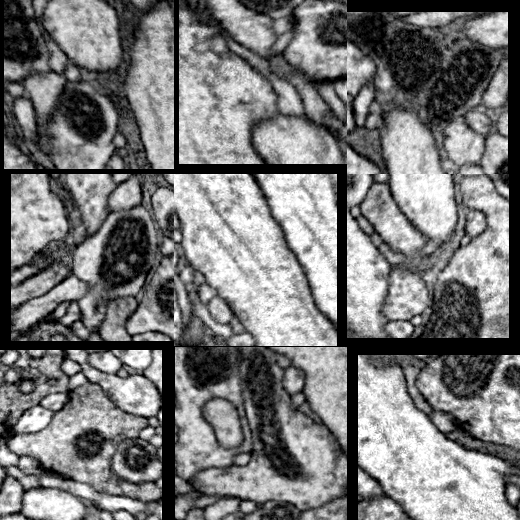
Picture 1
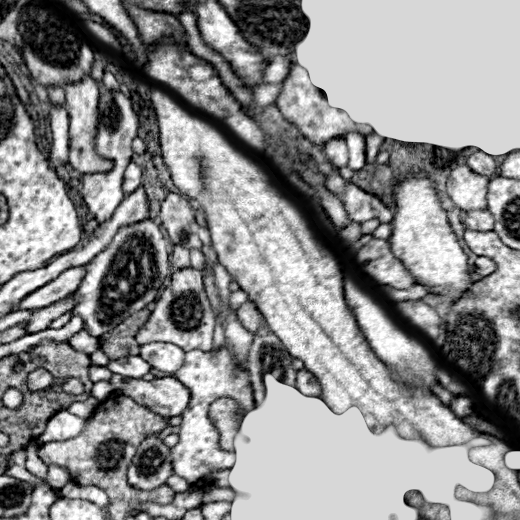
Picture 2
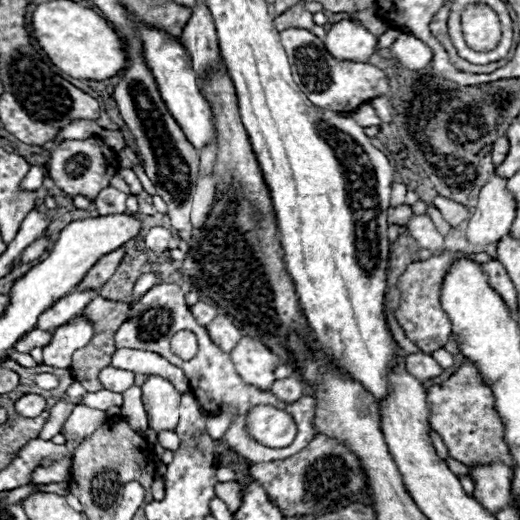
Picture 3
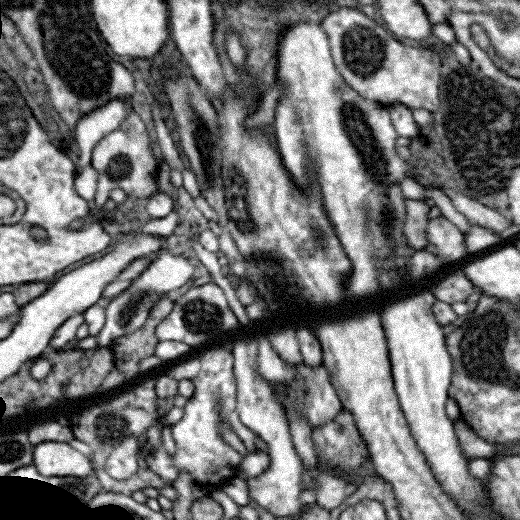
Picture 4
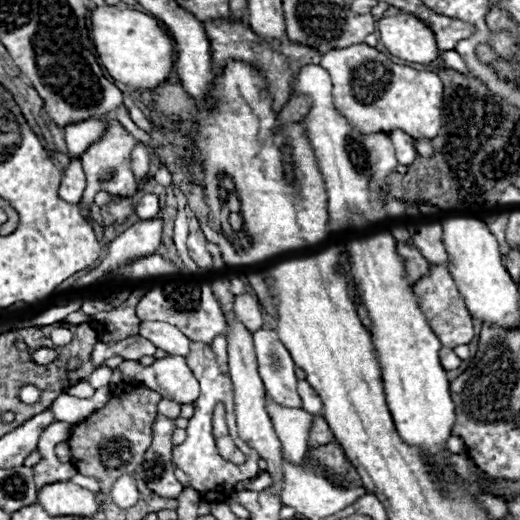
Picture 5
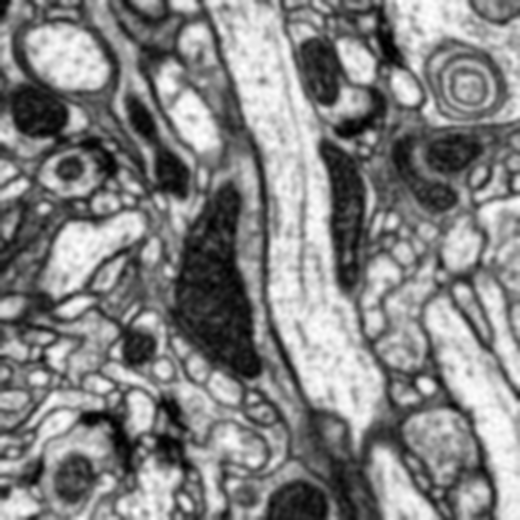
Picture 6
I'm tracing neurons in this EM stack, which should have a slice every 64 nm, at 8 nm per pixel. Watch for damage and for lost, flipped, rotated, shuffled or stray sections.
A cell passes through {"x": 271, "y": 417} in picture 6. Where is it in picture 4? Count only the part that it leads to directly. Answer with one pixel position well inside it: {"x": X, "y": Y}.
{"x": 311, "y": 351}

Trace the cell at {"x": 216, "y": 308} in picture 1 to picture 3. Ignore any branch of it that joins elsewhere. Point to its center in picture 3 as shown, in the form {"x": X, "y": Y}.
{"x": 224, "y": 330}

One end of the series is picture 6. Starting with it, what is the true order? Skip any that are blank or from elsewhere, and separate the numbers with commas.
6, 3, 4, 5, 2, 1

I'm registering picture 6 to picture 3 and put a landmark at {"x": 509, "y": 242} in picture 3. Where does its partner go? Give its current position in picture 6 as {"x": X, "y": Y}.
{"x": 482, "y": 262}

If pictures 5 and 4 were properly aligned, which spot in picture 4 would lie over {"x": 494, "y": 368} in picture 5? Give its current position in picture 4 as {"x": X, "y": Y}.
{"x": 490, "y": 322}

